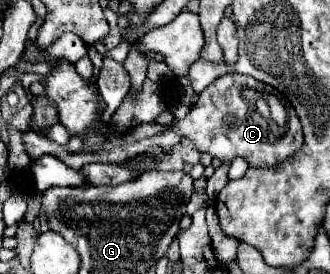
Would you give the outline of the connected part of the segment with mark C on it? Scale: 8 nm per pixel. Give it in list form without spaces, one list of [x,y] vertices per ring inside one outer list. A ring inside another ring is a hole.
[[[239,73],[221,75],[209,87],[205,87],[203,93],[199,93],[197,103],[191,107],[187,117],[177,119],[171,125],[143,123],[141,127],[137,127],[137,131],[133,131],[133,135],[129,135],[129,139],[121,139],[121,143],[109,143],[109,147],[105,147],[105,151],[81,151],[79,149],[77,153],[69,153],[67,147],[61,147],[55,141],[49,141],[47,137],[35,133],[35,131],[23,131],[21,139],[23,139],[25,153],[31,159],[35,159],[37,155],[49,153],[49,155],[59,157],[71,169],[81,169],[83,165],[93,163],[93,161],[123,163],[123,159],[129,159],[129,155],[139,155],[153,147],[171,149],[173,145],[181,145],[183,139],[187,139],[195,145],[197,151],[209,153],[213,159],[221,159],[221,167],[209,177],[209,183],[207,183],[209,203],[213,203],[213,199],[217,197],[215,187],[221,189],[227,183],[227,171],[235,157],[243,157],[249,163],[249,167],[273,169],[273,167],[285,163],[297,151],[301,151],[301,147],[305,143],[303,127],[301,127],[301,121],[299,121],[293,105],[285,97],[281,97],[281,93],[277,89],[255,81],[253,77],[239,75]],[[245,89],[249,89],[249,91],[245,91]],[[267,95],[277,95],[281,99],[281,103],[285,105],[285,109],[289,113],[289,121],[285,127],[279,127],[269,117],[267,103],[265,103]]]

